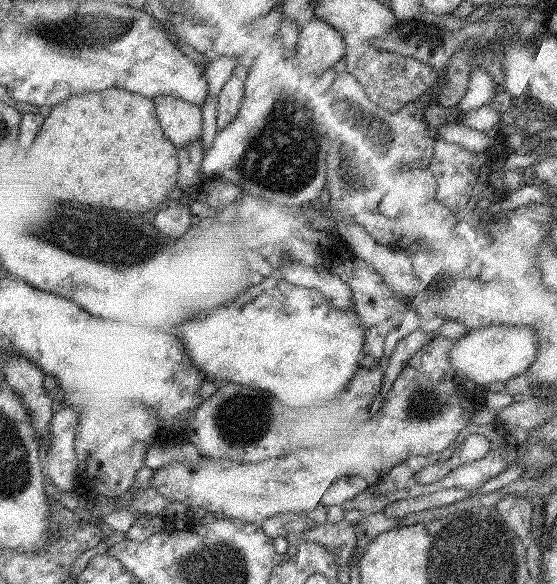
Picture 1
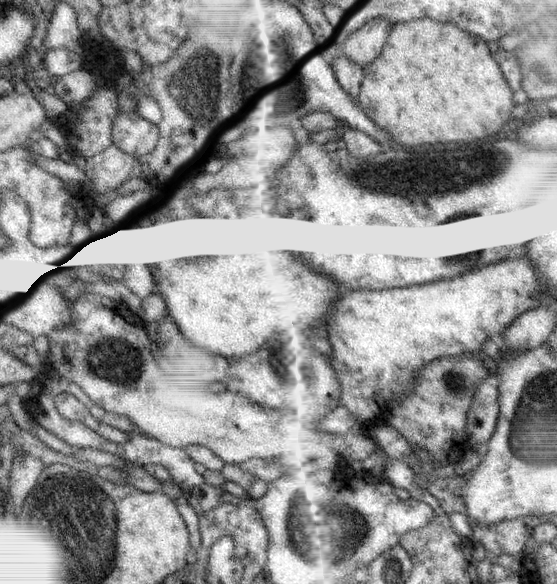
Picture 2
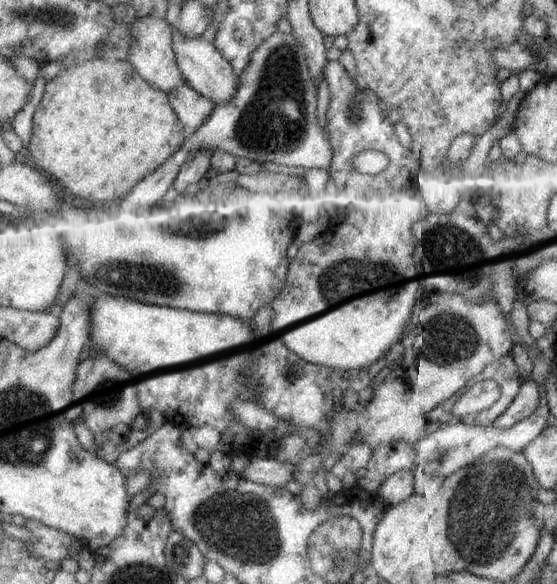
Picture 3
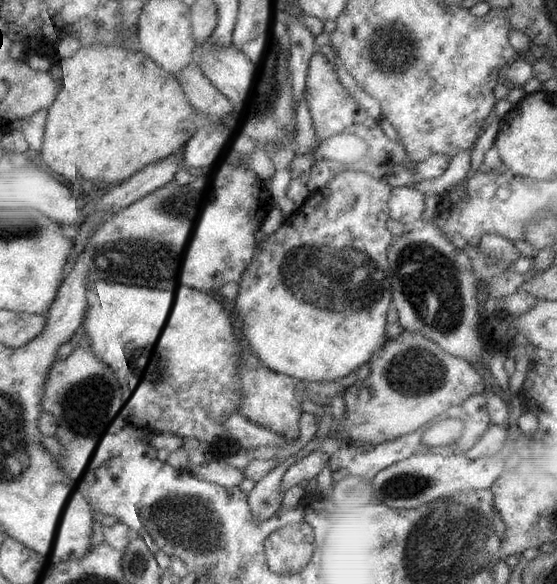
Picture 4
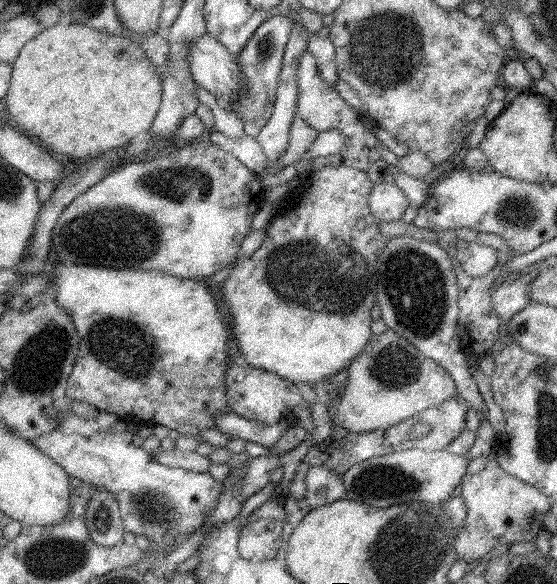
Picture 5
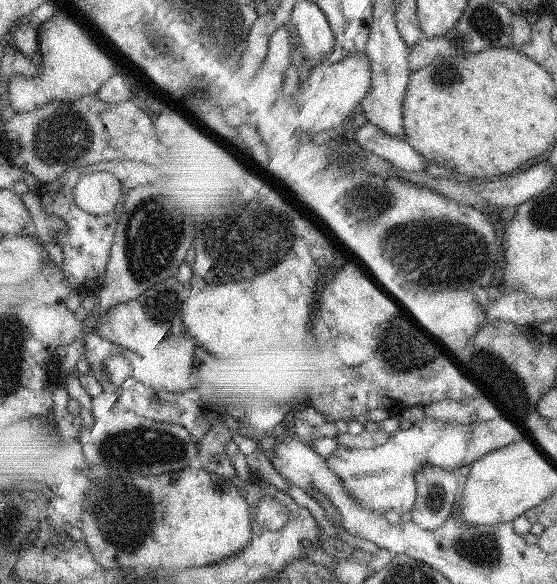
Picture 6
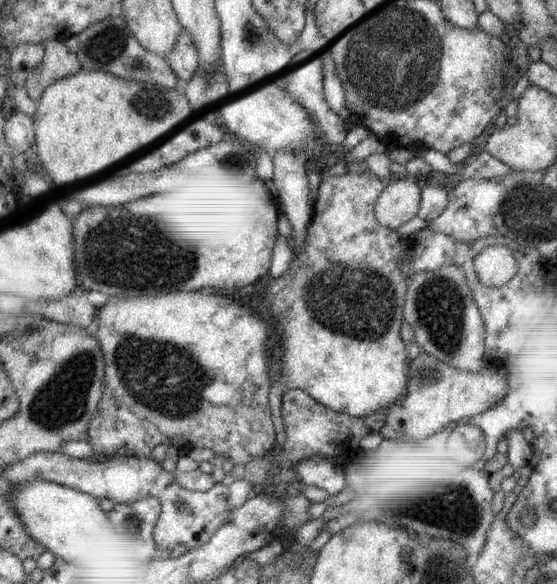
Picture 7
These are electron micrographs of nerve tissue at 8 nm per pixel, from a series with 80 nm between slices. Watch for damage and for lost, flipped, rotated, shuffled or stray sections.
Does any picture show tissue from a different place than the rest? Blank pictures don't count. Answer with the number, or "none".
none

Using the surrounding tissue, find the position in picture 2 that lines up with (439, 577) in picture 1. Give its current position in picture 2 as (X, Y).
(102, 537)

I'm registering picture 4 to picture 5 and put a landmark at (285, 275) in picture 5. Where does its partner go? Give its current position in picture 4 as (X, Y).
(301, 283)

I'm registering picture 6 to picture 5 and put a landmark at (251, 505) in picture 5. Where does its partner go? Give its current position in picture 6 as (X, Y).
(284, 478)

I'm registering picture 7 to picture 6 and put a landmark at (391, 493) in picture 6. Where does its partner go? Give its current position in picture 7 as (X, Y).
(179, 535)

